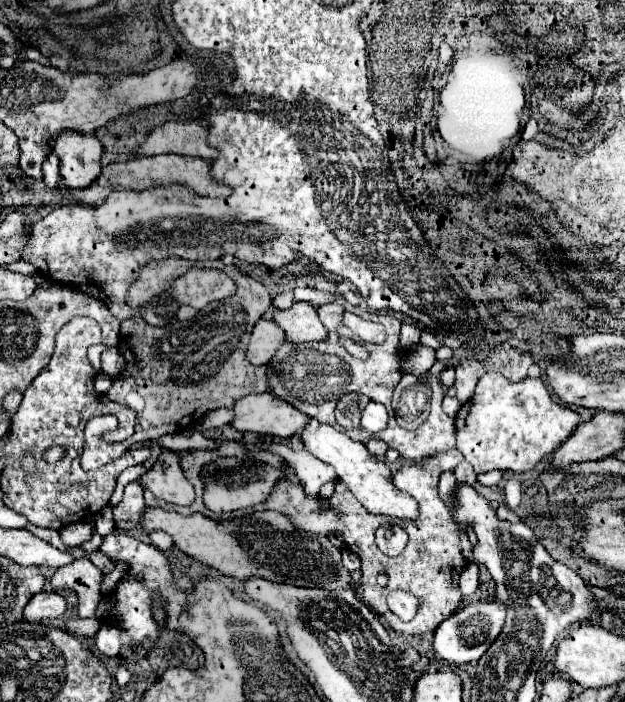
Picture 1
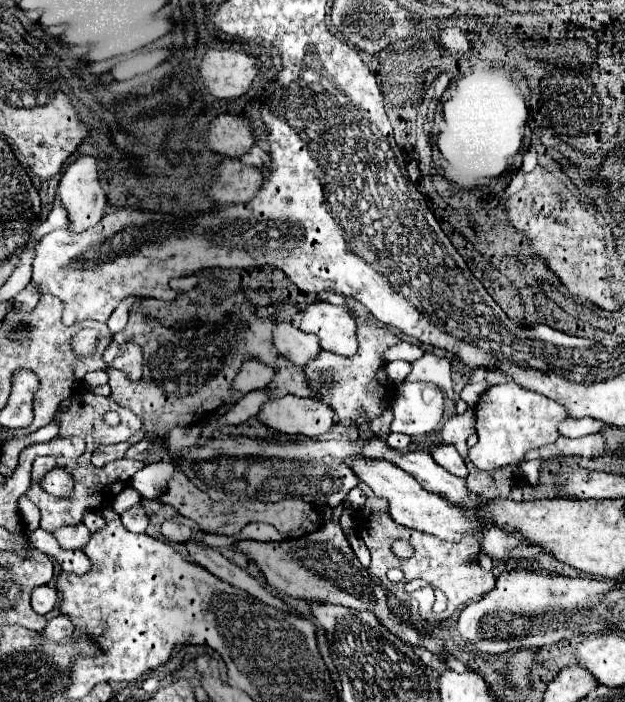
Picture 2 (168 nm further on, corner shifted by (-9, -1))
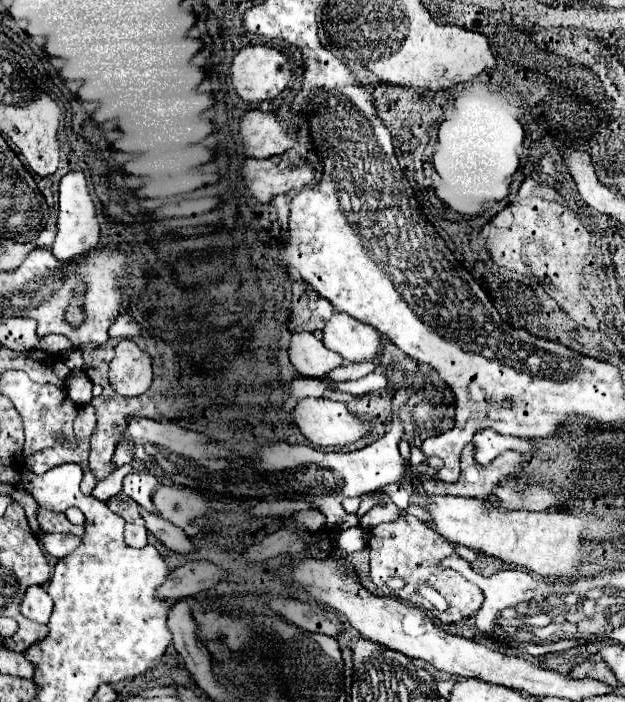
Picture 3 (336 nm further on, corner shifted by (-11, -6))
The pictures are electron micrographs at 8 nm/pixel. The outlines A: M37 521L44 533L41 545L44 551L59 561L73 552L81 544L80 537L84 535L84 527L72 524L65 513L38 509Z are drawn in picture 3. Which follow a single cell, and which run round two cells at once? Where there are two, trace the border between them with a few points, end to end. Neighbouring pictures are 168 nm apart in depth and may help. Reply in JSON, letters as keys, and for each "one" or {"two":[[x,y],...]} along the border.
{"A":{"two":[[44,534],[49,532],[67,532],[79,537]]}}

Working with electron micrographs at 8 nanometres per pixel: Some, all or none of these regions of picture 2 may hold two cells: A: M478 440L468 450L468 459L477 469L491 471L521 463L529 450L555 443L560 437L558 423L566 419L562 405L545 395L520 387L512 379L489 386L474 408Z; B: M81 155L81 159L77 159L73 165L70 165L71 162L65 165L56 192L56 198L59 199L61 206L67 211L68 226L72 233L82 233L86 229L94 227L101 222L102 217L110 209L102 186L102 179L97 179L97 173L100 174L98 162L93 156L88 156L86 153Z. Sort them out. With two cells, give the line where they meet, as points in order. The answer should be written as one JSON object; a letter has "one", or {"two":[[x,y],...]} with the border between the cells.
{"A":"one","B":"one"}

